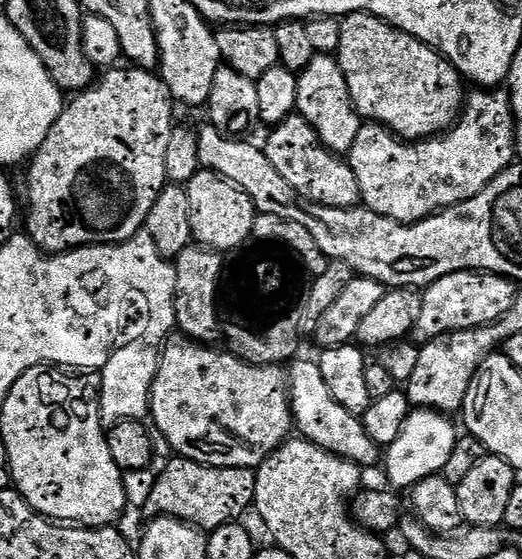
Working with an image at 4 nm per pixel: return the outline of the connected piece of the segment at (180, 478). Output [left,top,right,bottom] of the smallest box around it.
[146,457,258,533]

